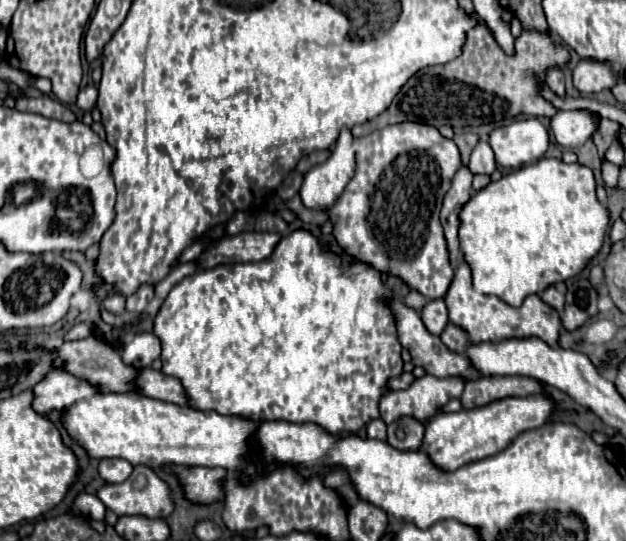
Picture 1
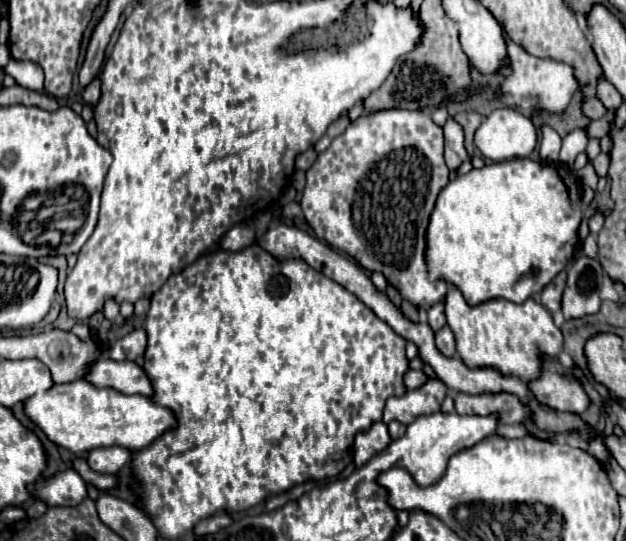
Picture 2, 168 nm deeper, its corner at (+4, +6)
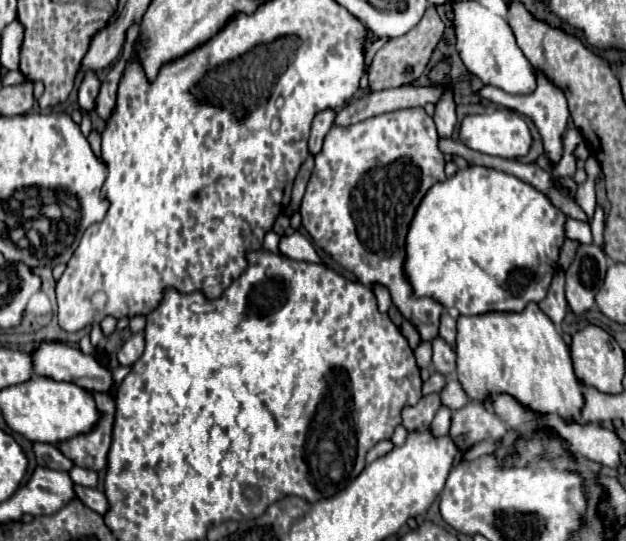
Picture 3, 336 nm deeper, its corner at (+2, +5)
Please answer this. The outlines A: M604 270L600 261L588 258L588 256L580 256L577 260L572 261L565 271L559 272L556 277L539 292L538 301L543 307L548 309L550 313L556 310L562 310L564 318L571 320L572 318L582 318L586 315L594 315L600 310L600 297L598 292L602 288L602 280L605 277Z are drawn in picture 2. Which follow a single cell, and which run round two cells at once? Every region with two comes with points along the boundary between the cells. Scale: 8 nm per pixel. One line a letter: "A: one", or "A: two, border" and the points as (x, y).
A: two, border (566, 270), (565, 286), (560, 299), (561, 308)

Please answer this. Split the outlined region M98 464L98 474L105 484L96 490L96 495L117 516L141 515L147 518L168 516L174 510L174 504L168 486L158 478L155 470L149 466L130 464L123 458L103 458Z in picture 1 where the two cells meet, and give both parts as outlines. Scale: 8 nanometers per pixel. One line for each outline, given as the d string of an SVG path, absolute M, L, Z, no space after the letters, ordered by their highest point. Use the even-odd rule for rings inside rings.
M103 458L99 461L98 474L105 483L124 482L133 472L133 464L123 458Z
M133 466L133 472L124 480L116 484L105 483L96 490L96 495L104 504L105 509L109 509L117 516L141 515L147 518L160 518L168 516L174 510L174 504L168 486L158 478L155 470L149 466Z

